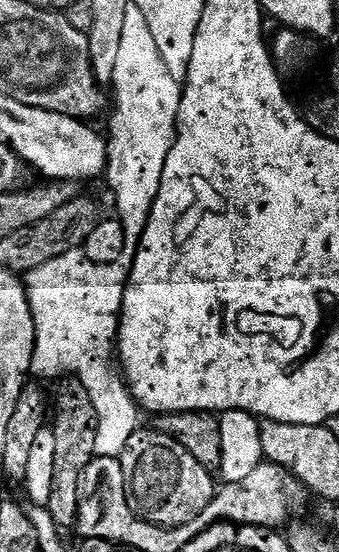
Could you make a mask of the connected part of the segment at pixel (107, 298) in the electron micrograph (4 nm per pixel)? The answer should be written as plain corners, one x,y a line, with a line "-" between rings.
77,250
50,258
23,277
36,331
31,375
51,382
75,378
86,386
100,419
100,436
94,438
96,456
123,457
130,438
141,427
142,412
136,397
114,363
128,273
120,260
113,264
90,262
84,251

